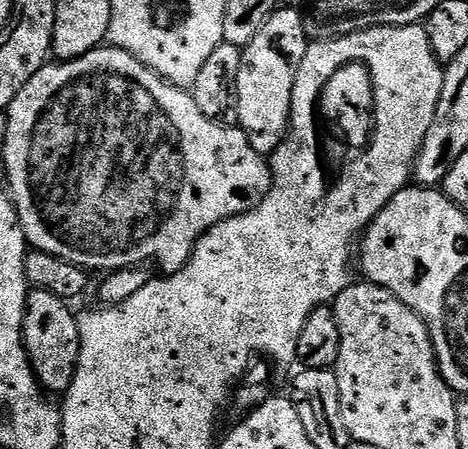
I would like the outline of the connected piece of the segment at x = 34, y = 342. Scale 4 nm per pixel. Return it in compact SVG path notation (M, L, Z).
M32 289L23 310L23 347L44 391L62 395L71 386L79 364L79 320L66 301L51 290Z

